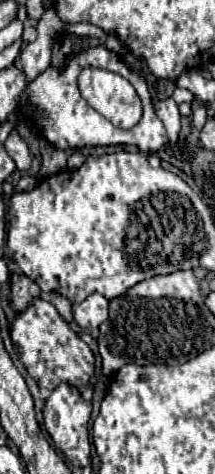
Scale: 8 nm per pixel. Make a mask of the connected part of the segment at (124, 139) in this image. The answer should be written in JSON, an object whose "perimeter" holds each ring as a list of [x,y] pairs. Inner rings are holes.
{"perimeter":[[[106,45],[90,47],[88,51],[80,51],[72,57],[68,57],[64,61],[64,69],[56,69],[50,65],[46,71],[42,71],[34,81],[30,81],[24,87],[18,101],[20,101],[20,115],[26,121],[40,121],[42,137],[58,149],[82,149],[82,147],[96,147],[96,145],[138,145],[140,151],[152,153],[152,151],[158,151],[166,143],[166,131],[164,131],[164,125],[154,111],[146,79],[136,69],[122,63],[120,57],[114,51],[110,51]],[[86,67],[98,67],[98,69],[118,73],[134,85],[134,89],[138,91],[138,95],[144,103],[144,115],[142,115],[142,121],[138,125],[134,125],[128,131],[116,129],[110,121],[106,121],[96,109],[92,109],[82,99],[76,81],[78,81],[80,71]]]}

